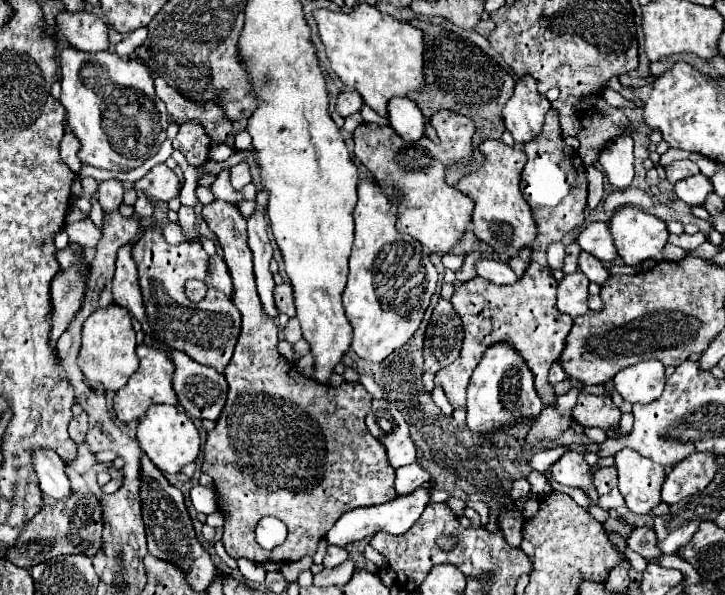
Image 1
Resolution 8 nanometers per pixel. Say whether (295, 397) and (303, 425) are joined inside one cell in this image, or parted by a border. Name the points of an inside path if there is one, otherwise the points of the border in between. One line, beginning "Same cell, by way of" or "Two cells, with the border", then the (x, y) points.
Same cell, by way of (303, 409)

